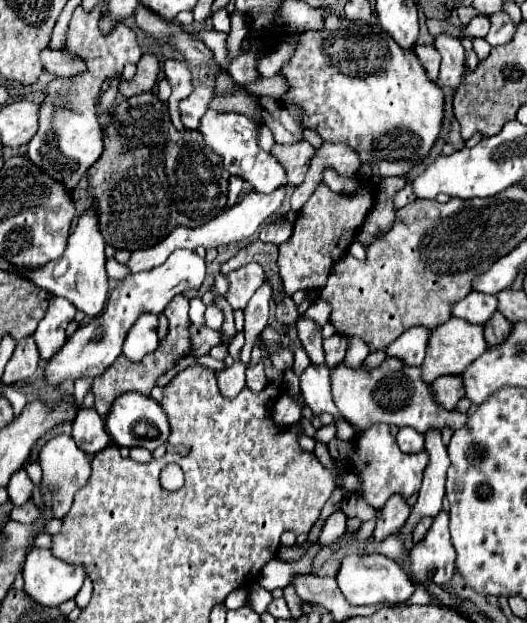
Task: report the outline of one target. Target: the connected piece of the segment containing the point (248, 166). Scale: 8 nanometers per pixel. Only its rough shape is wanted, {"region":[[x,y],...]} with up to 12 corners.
{"region":[[208,111],[200,129],[224,169],[260,193],[286,185],[286,173],[260,149],[262,123]]}

